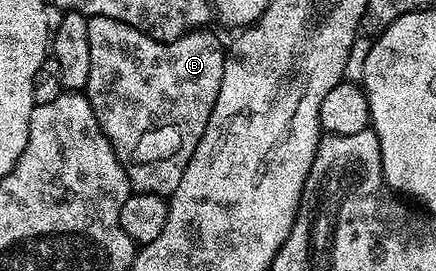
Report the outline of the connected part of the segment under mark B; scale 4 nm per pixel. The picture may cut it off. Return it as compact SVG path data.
M105 16L88 17L87 23L89 24L89 60L91 61L91 67L89 68L89 80L87 81L85 93L89 104L93 108L93 112L97 116L97 124L101 124L105 136L111 142L113 152L117 156L117 160L125 168L127 178L131 182L132 187L141 194L169 196L177 188L177 184L181 184L181 176L185 172L185 168L189 164L189 160L193 156L201 136L205 132L205 124L209 124L209 116L213 112L213 104L217 104L217 92L221 88L221 76L223 75L225 46L222 46L210 34L210 29L207 28L191 30L172 42L159 42L156 38L151 38L143 30L138 30L129 24L118 22Z

